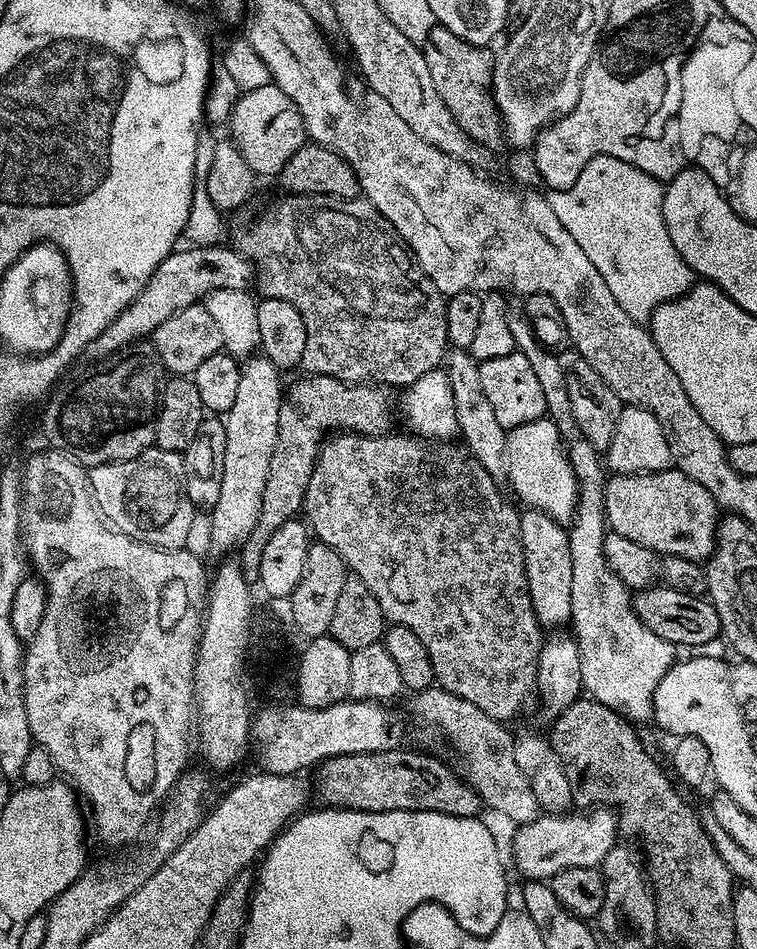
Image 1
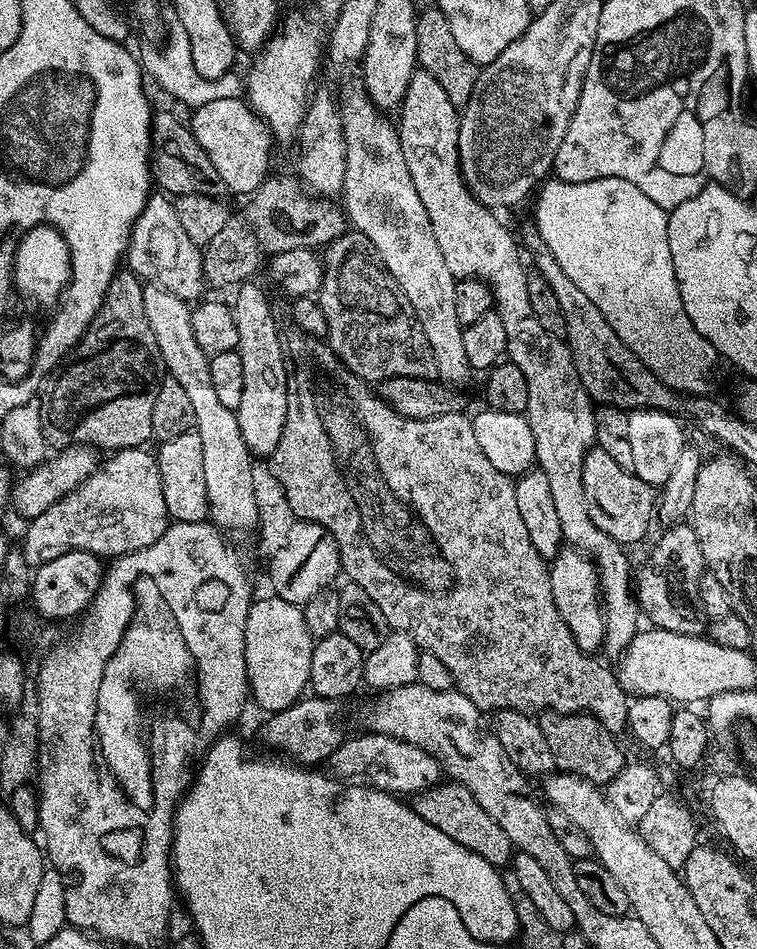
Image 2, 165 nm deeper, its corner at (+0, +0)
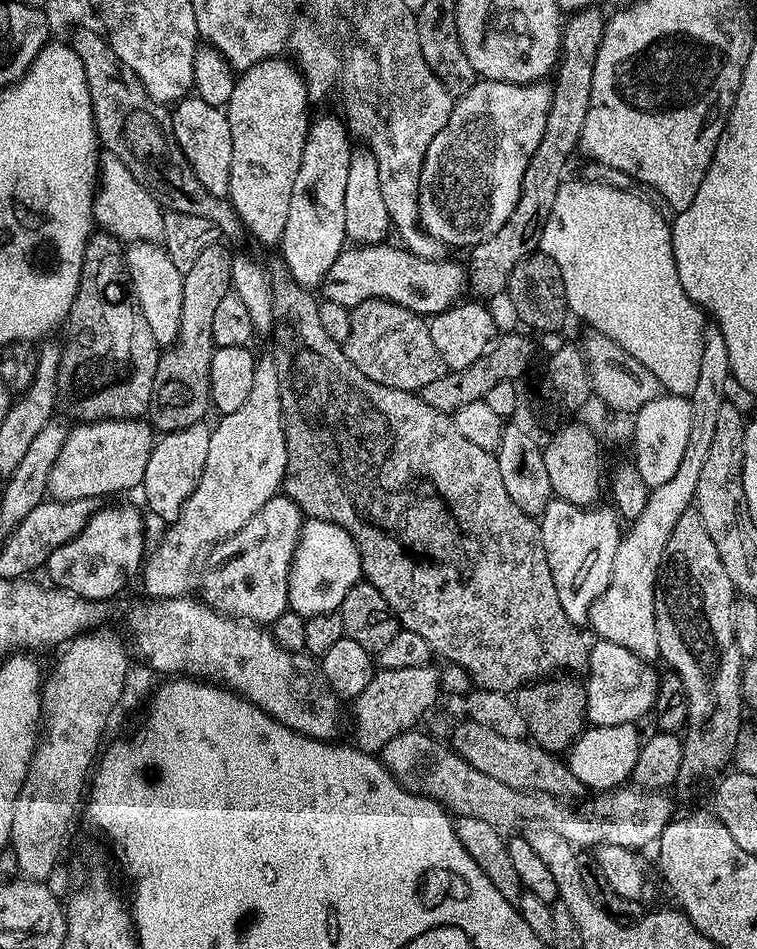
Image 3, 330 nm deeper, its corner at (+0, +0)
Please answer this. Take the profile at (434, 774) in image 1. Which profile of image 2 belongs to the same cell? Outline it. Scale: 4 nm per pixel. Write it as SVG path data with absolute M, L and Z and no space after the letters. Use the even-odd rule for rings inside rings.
M450 780L417 793L413 800L410 806L419 817L437 827L448 838L454 838L459 845L472 850L479 857L486 858L497 868L502 868L503 865L505 867L511 861L514 849L510 838L503 833L502 826L482 809L474 796L461 784Z

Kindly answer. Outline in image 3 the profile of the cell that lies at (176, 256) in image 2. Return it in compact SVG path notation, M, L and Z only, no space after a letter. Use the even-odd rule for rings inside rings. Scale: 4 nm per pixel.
M105 151L98 165L102 183L92 202L92 219L103 231L111 232L121 242L156 242L164 235L162 205L143 184L126 170L113 152Z

